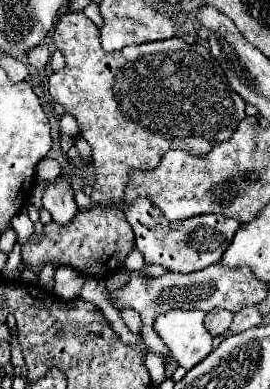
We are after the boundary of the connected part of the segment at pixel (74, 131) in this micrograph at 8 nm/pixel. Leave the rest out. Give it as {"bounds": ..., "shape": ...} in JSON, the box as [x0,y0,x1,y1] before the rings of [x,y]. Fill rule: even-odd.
{"bounds":[59,114,81,138],"shape":[[[63,114],[61,120],[59,120],[59,128],[61,128],[61,134],[67,134],[67,136],[73,136],[73,138],[79,138],[81,132],[79,132],[79,124],[77,120],[71,116],[71,114]]]}

